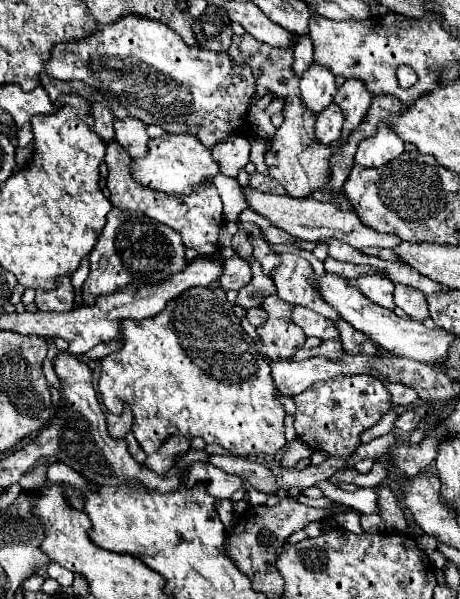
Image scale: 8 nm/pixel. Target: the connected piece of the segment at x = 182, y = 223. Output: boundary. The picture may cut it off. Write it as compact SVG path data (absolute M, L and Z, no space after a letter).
M115 141L107 143L107 155L105 155L105 163L109 165L107 189L111 191L109 199L111 199L113 207L117 207L121 211L143 213L163 225L169 225L171 229L181 233L185 247L195 249L199 255L215 253L217 235L223 225L223 203L221 203L217 189L213 185L209 185L209 187L205 185L205 187L195 189L191 195L177 195L177 193L159 195L157 191L147 191L147 187L139 187L139 183L135 183L131 179L131 175L127 175L127 167L123 167L123 155L127 155L127 151L121 145L117 145Z

